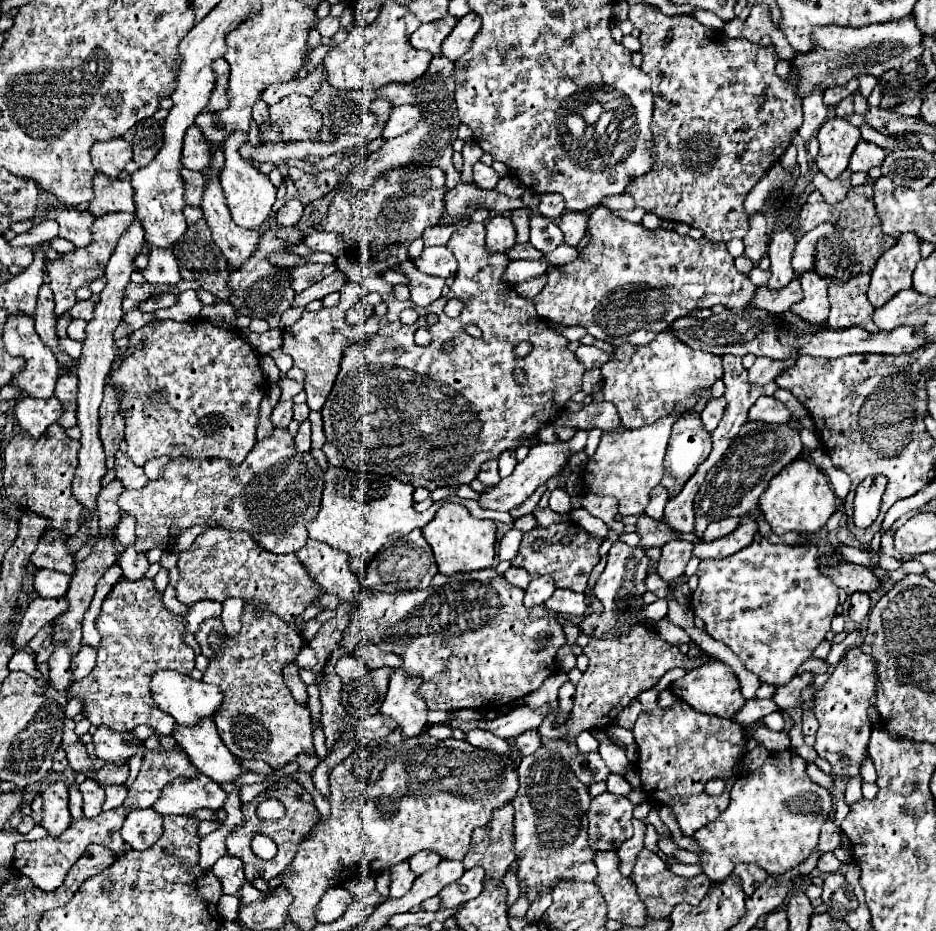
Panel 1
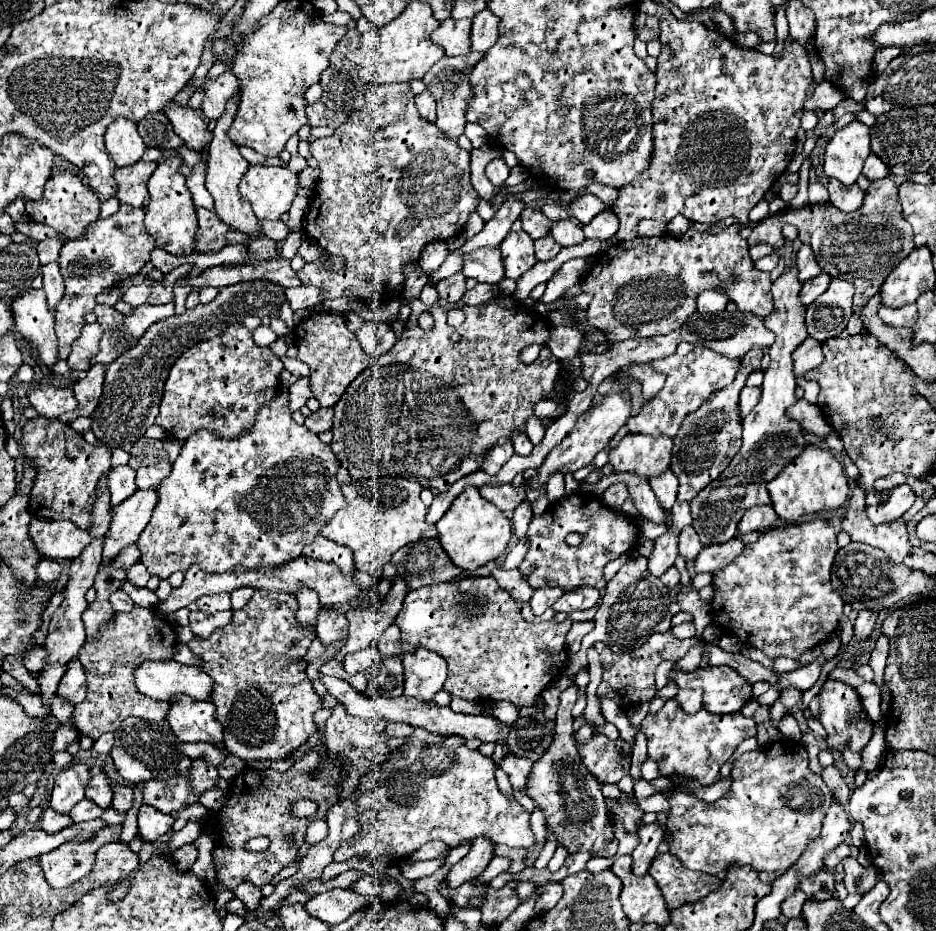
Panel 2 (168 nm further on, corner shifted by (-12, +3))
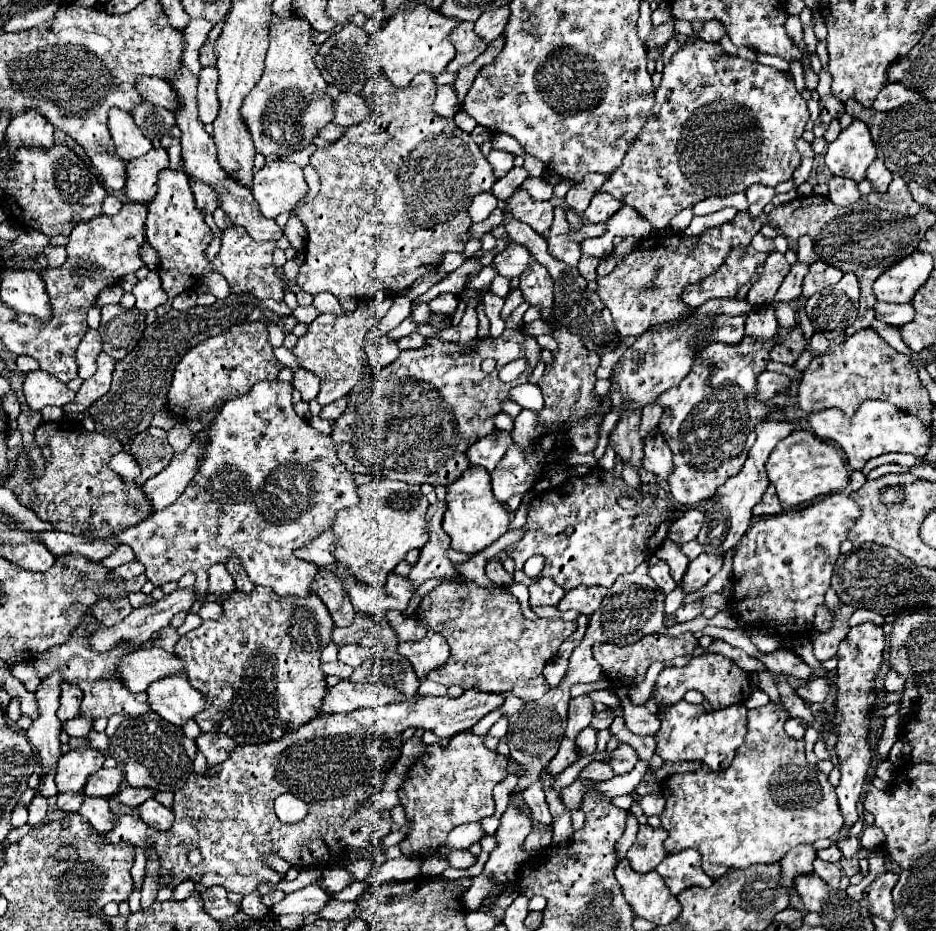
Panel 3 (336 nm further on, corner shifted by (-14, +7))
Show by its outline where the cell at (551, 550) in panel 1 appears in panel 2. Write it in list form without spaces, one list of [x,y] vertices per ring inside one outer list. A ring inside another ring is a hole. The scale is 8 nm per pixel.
[[[584,490],[566,494],[558,502],[552,502],[542,516],[532,518],[526,534],[530,548],[518,570],[532,588],[560,586],[564,592],[570,592],[580,586],[594,586],[602,590],[606,586],[604,566],[638,546],[638,524],[634,526],[632,522],[636,518],[608,508],[596,494]],[[570,532],[582,536],[580,546],[568,546],[564,542]]]

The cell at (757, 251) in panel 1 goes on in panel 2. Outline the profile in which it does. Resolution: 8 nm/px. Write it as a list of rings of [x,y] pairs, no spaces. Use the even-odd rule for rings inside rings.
[[[882,178],[870,184],[866,190],[866,200],[856,212],[840,212],[832,204],[808,204],[800,210],[784,208],[778,214],[768,214],[768,220],[762,220],[752,228],[748,244],[768,242],[774,250],[782,246],[782,222],[794,224],[800,228],[802,244],[812,246],[816,262],[822,270],[828,270],[830,276],[842,276],[844,280],[856,286],[854,294],[854,314],[848,322],[848,334],[858,334],[865,326],[860,320],[862,306],[880,290],[886,276],[916,248],[912,226],[904,220],[902,208],[898,202],[898,184],[892,178]]]

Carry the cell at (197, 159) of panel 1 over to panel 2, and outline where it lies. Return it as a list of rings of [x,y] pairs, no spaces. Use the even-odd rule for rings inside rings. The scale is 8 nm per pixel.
[[[170,102],[170,104],[164,106],[162,112],[168,116],[168,120],[172,122],[176,134],[184,140],[186,146],[194,148],[196,152],[202,152],[208,146],[212,136],[206,130],[208,118],[204,116],[204,112],[200,108],[194,110],[194,108]]]

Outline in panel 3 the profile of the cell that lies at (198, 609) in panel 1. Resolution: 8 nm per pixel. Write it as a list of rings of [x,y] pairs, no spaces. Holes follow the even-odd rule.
[[[216,564],[214,568],[210,568],[208,582],[210,582],[210,586],[208,586],[210,596],[221,596],[226,599],[236,590],[232,576],[226,572],[224,564]]]

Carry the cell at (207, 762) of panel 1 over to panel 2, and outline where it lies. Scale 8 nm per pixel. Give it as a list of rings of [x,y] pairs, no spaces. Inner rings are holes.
[[[176,700],[176,704],[170,704],[166,720],[180,742],[210,742],[210,744],[216,742],[216,744],[220,744],[222,726],[216,722],[214,710],[216,708],[210,700],[202,700],[200,704],[196,704],[196,700]]]

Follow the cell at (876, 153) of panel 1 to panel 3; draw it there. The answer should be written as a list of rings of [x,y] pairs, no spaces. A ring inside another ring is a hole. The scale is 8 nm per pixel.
[[[874,160],[866,172],[866,178],[872,182],[872,188],[876,192],[886,192],[890,180],[892,180],[892,174],[886,170],[886,166],[882,164],[882,160]]]

